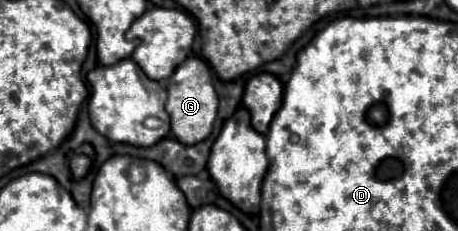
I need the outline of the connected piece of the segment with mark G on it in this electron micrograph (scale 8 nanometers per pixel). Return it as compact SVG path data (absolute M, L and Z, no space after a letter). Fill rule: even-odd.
M188 58L184 60L176 72L168 78L168 102L166 112L170 116L172 134L182 144L198 144L202 142L210 132L216 118L218 108L218 96L212 86L212 70L210 66L200 58Z

